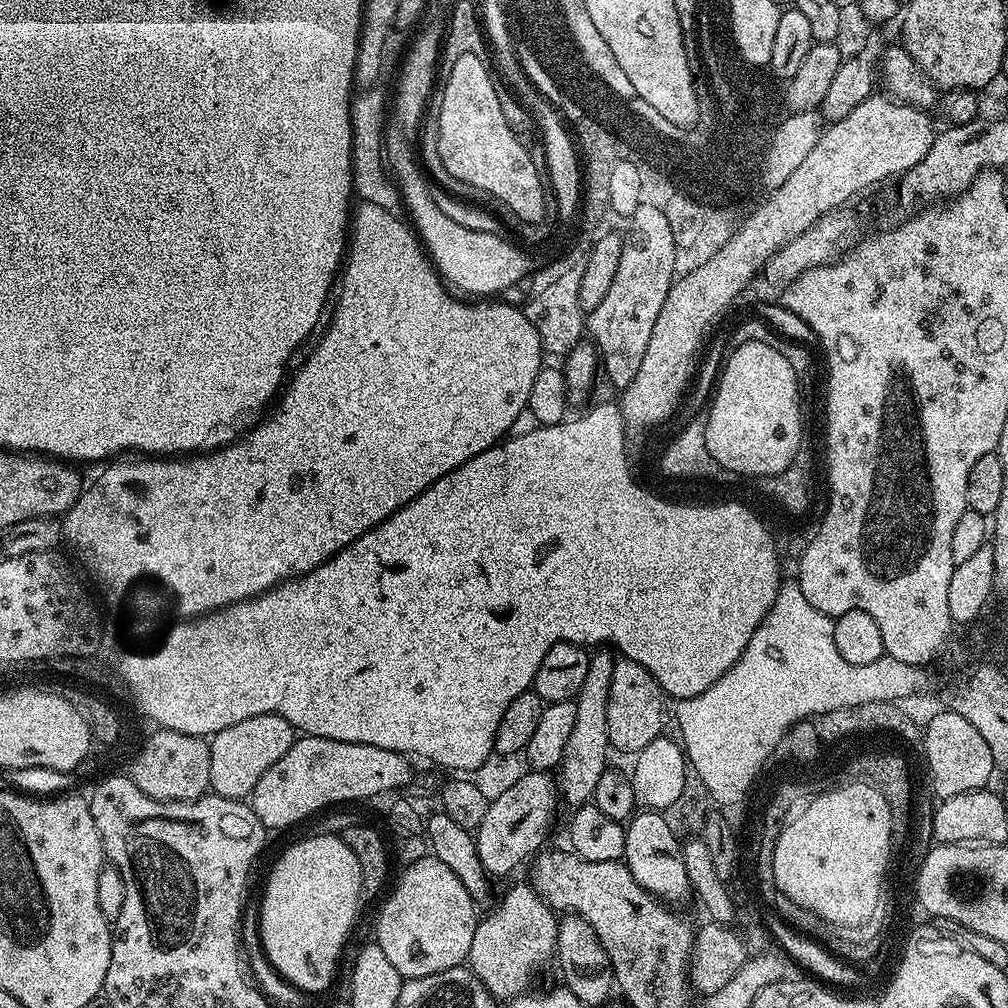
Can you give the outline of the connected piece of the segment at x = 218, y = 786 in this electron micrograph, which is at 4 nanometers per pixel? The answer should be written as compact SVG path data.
M277 712L258 714L254 718L246 718L246 722L234 722L234 726L226 726L217 736L211 737L210 750L210 782L209 789L215 795L231 800L244 800L251 797L258 780L286 750L298 739L298 733L286 718Z

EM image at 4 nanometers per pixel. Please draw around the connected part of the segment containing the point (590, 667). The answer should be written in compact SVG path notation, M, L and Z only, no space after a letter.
M596 650L588 657L586 679L582 682L582 690L576 695L576 721L570 739L566 742L564 757L558 769L558 792L571 806L589 803L594 794L594 786L598 786L598 778L609 767L610 725L606 723L606 706L610 702L610 678L614 678L614 666L617 657L608 650Z

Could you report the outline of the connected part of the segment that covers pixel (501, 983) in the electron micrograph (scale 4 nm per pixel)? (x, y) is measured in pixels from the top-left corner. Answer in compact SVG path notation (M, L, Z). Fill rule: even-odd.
M531 883L516 884L501 898L500 905L477 923L466 964L497 1001L507 1002L531 989L528 987L540 967L553 959L557 938L557 913L545 904Z

